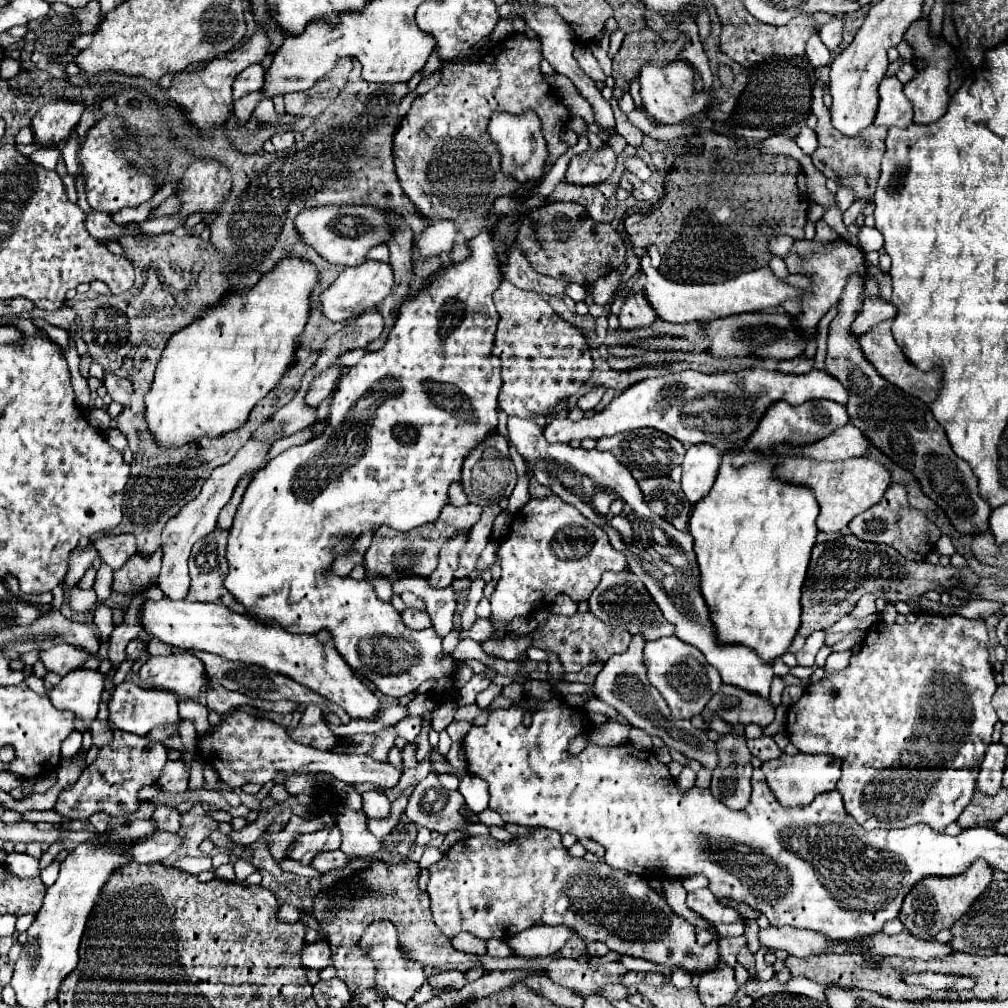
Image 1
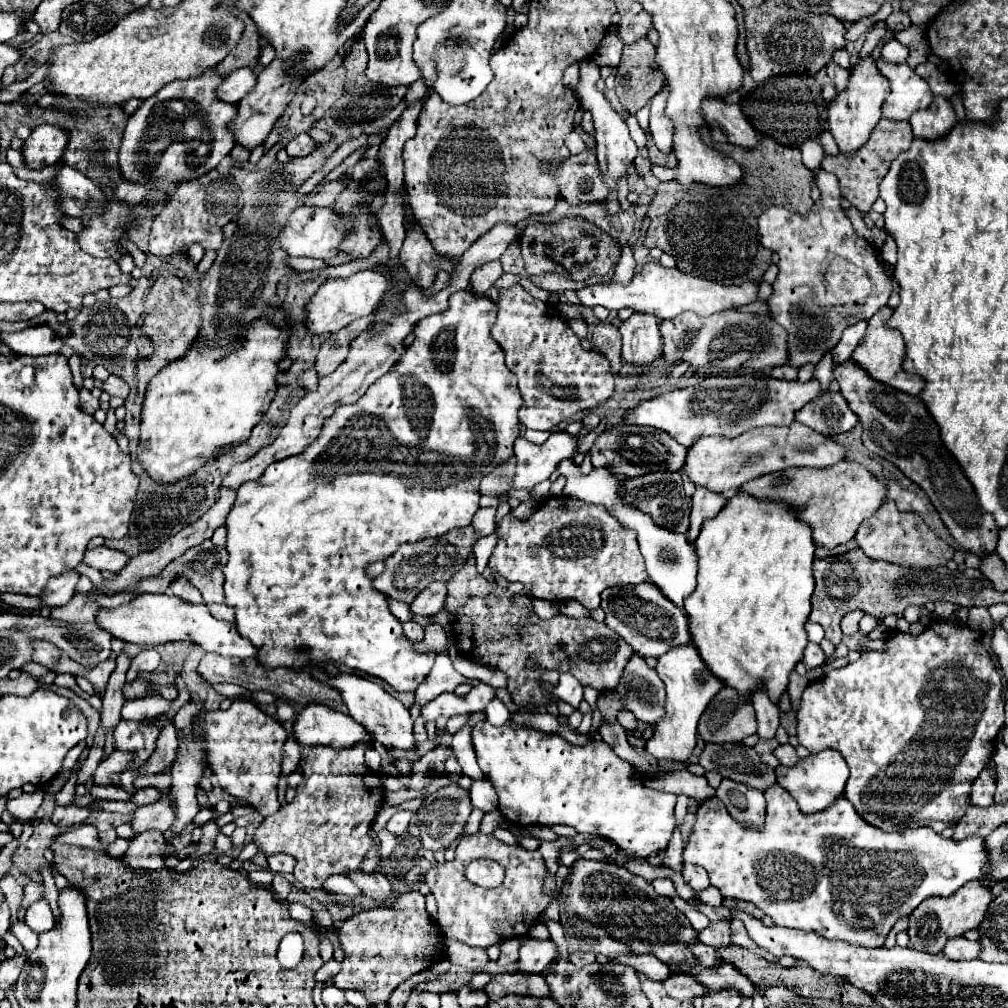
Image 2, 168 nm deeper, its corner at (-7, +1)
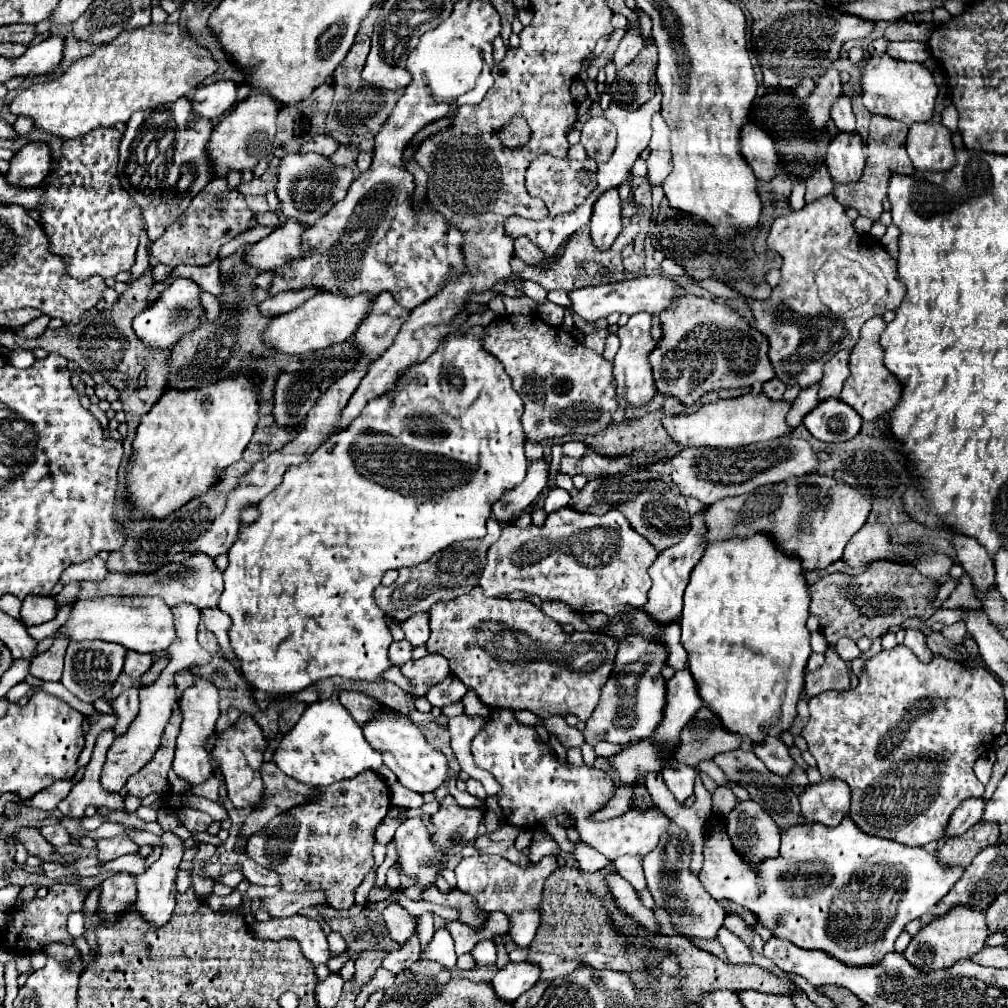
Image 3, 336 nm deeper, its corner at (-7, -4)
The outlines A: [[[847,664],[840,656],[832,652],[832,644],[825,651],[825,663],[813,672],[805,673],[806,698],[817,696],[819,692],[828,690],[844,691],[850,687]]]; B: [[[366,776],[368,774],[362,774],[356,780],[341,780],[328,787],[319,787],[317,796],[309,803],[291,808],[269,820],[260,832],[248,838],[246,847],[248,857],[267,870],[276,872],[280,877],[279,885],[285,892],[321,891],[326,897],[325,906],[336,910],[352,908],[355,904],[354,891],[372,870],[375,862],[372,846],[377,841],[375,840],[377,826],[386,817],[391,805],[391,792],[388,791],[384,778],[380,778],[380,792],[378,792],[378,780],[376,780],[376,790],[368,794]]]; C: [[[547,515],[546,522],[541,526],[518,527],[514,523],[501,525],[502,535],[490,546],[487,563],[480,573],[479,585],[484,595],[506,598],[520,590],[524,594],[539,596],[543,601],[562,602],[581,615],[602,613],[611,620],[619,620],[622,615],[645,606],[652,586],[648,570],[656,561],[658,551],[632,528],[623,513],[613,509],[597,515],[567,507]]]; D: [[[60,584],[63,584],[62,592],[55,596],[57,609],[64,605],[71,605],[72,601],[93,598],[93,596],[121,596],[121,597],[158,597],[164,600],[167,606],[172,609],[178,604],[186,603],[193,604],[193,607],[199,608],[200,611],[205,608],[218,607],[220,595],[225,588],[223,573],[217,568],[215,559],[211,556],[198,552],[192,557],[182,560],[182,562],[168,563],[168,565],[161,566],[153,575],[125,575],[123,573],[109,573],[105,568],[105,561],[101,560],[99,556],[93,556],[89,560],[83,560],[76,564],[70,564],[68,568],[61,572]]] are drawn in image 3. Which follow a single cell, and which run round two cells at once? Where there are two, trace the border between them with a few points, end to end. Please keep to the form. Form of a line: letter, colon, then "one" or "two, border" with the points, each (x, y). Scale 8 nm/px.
A: one
B: one
C: one
D: two, border (109, 573), (102, 579), (76, 581), (64, 585)

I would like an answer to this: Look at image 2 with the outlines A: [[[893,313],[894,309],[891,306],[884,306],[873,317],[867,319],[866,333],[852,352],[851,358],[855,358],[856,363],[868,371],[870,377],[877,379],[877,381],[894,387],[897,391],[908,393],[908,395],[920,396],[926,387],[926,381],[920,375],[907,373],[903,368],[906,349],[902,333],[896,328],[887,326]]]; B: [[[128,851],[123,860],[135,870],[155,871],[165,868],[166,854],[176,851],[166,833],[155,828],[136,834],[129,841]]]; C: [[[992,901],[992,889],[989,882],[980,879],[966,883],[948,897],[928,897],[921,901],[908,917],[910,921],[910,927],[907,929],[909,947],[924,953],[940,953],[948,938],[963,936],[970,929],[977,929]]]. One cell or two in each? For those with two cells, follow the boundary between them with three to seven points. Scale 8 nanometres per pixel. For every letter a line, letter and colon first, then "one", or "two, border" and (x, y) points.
A: one
B: one
C: one

